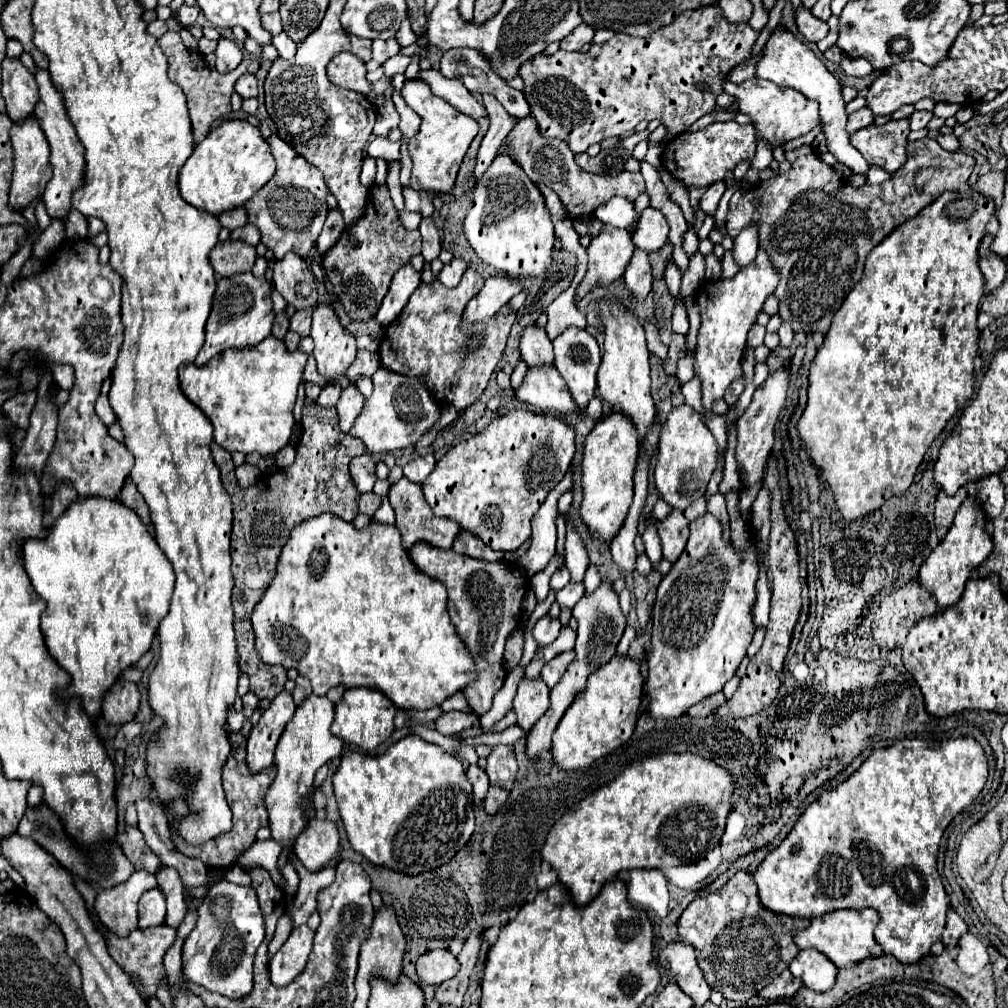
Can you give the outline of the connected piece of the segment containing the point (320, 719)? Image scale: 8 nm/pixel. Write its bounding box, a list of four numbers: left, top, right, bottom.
[266,693,344,849]

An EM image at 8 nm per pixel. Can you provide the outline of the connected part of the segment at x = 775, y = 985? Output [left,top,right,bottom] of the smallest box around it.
[758,969,802,999]

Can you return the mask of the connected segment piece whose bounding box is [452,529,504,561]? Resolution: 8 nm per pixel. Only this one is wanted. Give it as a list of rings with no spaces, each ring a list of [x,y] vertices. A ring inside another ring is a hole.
[[[464,529],[454,539],[452,551],[474,557],[474,559],[484,559],[484,561],[502,561],[502,557],[504,557],[502,551],[490,549],[488,545],[484,545],[484,541],[480,541],[476,535],[472,535],[472,533],[464,531]]]

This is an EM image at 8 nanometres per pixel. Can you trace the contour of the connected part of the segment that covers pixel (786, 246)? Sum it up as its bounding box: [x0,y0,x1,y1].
[726,137,974,333]

